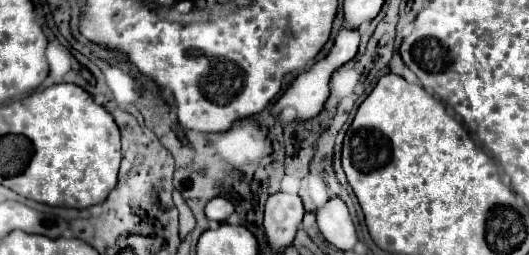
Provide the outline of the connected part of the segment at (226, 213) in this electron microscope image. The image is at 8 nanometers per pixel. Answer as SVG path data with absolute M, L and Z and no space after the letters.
M213 198L207 206L205 206L205 214L211 222L225 222L231 214L233 214L233 204L227 198Z

